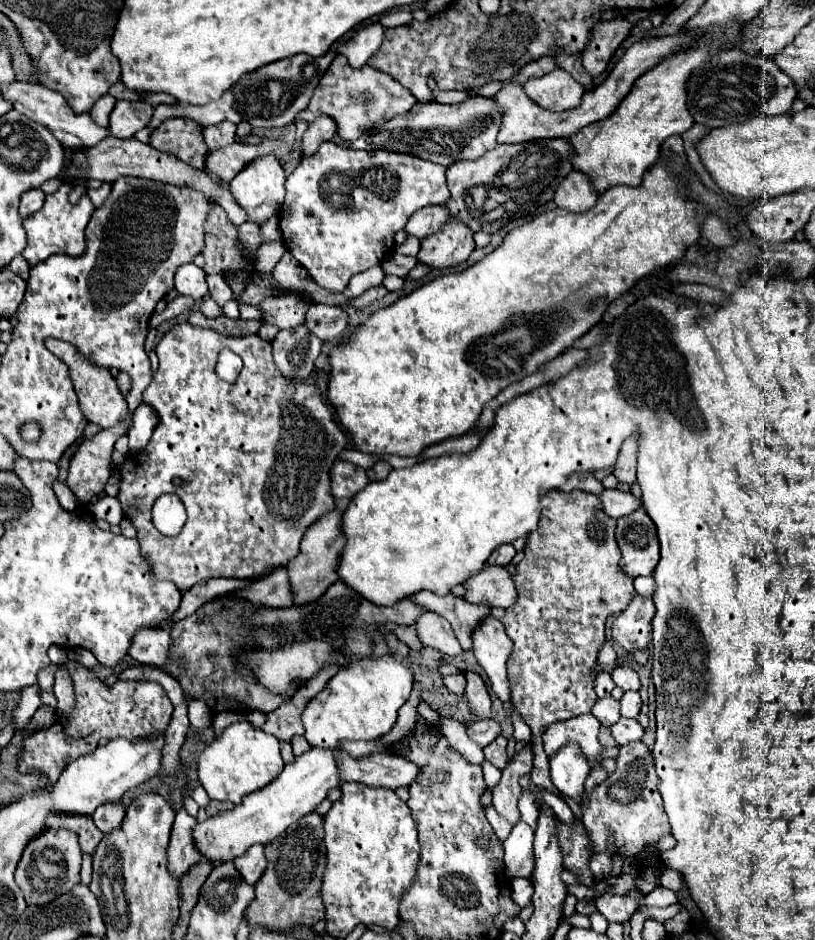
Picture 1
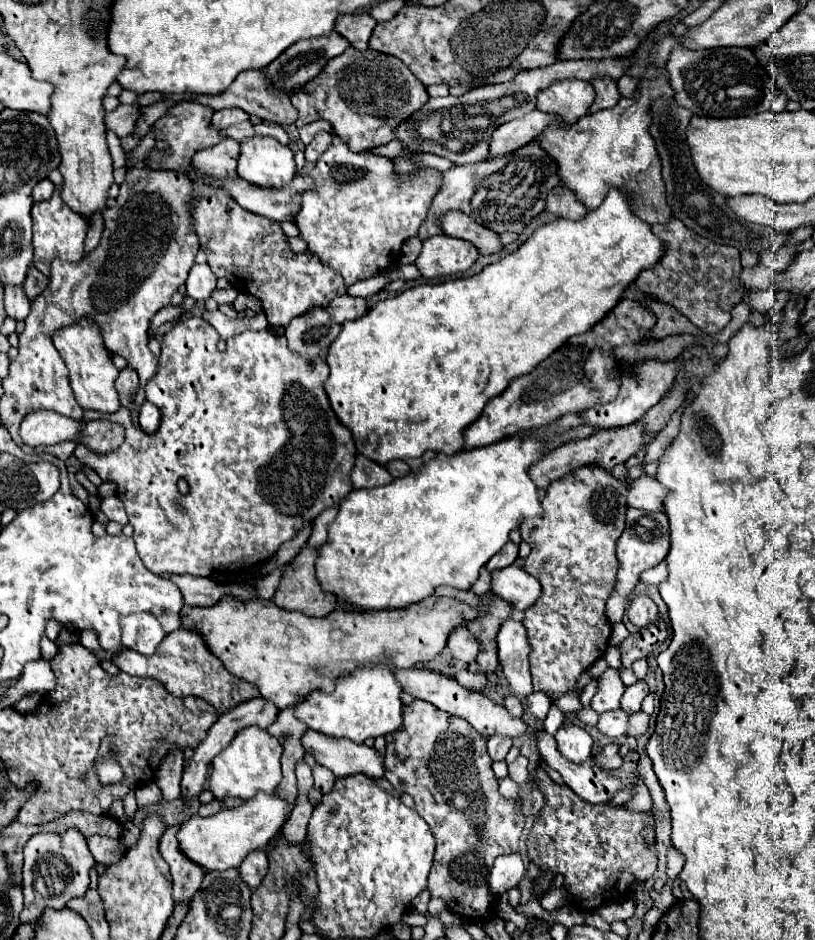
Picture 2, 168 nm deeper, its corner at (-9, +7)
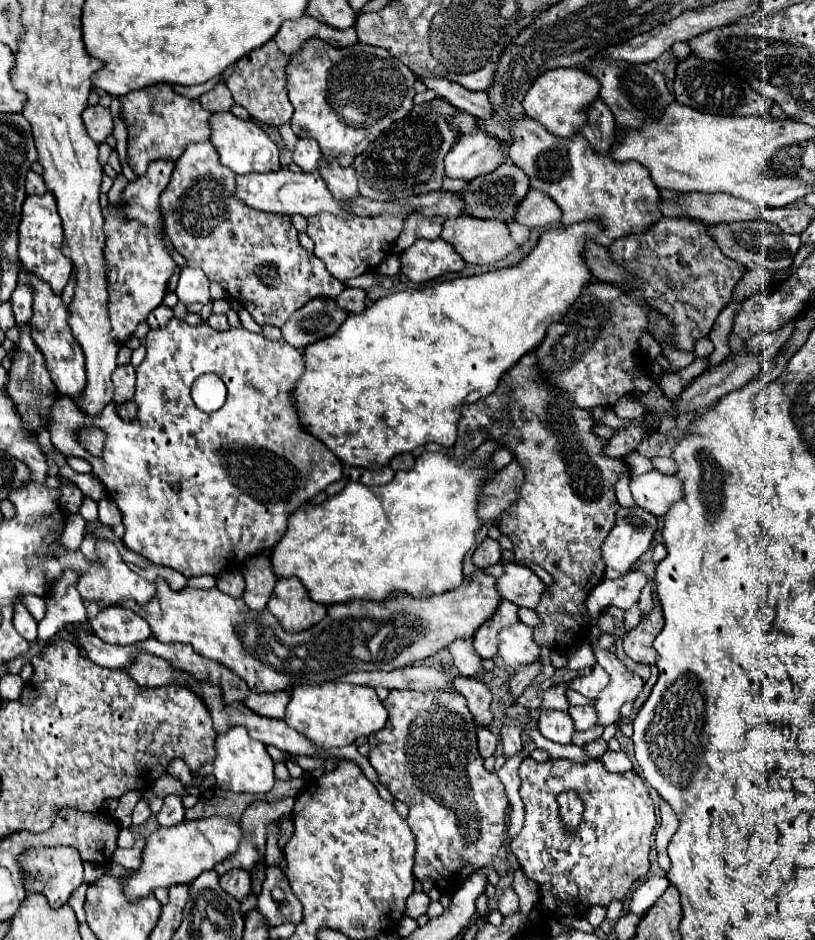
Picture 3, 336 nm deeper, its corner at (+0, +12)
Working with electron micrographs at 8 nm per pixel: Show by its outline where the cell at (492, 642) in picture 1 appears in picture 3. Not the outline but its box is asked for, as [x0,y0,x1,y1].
[499,623,539,669]

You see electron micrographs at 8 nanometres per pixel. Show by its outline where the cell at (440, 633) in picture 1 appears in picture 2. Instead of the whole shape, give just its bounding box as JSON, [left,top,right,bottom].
[448,628,480,664]

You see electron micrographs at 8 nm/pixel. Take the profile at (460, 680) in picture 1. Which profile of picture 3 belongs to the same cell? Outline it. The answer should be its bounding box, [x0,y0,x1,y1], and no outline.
[453,675,493,727]

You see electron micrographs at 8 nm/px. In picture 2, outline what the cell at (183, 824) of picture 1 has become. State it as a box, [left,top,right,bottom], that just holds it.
[158,826,206,904]

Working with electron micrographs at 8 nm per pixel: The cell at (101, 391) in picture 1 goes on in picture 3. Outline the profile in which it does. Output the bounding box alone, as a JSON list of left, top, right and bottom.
[19,269,87,395]

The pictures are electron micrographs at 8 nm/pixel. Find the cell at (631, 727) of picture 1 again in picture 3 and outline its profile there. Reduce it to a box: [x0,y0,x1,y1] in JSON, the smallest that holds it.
[569,703,597,731]

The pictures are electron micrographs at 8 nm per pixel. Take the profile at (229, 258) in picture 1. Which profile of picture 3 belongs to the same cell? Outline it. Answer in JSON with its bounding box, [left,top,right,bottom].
[161,143,345,327]

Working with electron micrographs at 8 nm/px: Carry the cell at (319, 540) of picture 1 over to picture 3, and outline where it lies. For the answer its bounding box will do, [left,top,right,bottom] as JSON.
[267,577,327,631]

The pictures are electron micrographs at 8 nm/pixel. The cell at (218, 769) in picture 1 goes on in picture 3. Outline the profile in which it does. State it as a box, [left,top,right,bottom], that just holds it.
[213,725,275,793]

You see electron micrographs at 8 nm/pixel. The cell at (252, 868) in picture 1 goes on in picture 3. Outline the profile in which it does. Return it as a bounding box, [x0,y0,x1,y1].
[221,869,251,901]

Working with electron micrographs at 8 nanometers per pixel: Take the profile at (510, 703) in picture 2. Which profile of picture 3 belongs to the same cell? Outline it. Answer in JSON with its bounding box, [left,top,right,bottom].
[509,661,541,699]

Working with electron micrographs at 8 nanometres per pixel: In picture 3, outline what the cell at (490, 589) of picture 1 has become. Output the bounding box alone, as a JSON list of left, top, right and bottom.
[495,563,545,609]

